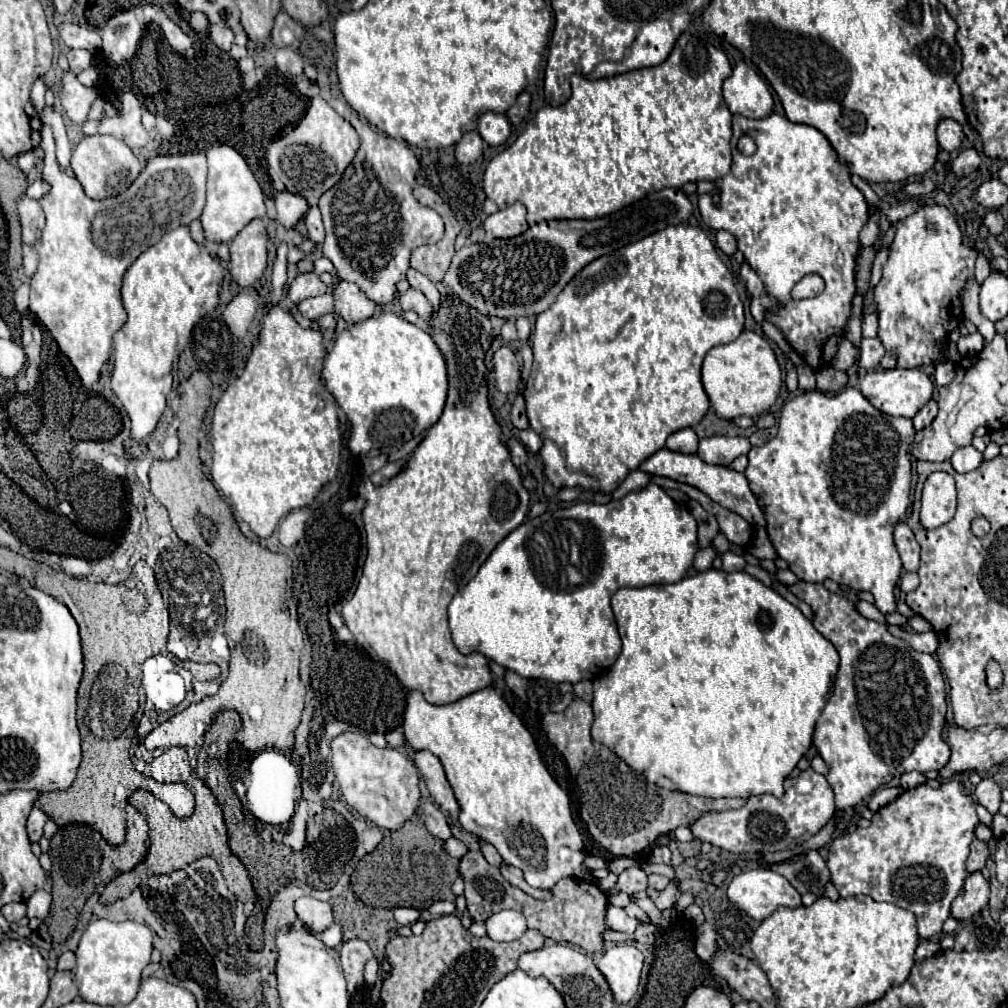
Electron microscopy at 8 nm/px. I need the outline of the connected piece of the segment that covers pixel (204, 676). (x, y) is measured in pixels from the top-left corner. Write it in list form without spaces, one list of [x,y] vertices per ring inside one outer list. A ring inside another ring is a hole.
[[[190,662],[190,672],[196,680],[206,682],[206,680],[216,680],[220,678],[220,668],[216,664],[198,664],[198,662]]]

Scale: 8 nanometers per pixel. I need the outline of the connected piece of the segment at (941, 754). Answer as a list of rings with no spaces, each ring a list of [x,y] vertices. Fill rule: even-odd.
[[[802,580],[790,586],[790,592],[814,610],[816,630],[824,638],[828,638],[840,654],[840,668],[834,680],[834,692],[816,722],[814,746],[830,768],[826,780],[836,794],[836,808],[840,810],[836,828],[842,830],[850,824],[850,818],[854,816],[852,808],[862,798],[870,796],[876,788],[892,782],[904,772],[940,770],[948,762],[950,750],[942,738],[942,724],[948,710],[946,686],[942,680],[940,664],[934,656],[916,652],[906,640],[892,636],[884,624],[864,618],[850,600],[828,592],[822,584],[810,584]]]

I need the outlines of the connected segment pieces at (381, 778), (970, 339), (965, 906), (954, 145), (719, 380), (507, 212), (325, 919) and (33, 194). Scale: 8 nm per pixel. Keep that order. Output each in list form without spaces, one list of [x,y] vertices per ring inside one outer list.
[[[344,732],[336,736],[330,744],[332,748],[332,768],[336,780],[342,788],[342,796],[348,806],[358,810],[364,818],[386,830],[398,830],[420,806],[418,770],[416,766],[400,754],[396,748],[376,748],[362,734]]]
[[[974,332],[970,336],[962,336],[958,340],[958,350],[962,356],[972,356],[972,354],[978,354],[982,348],[986,346],[984,342],[984,336],[980,332]]]
[[[972,872],[966,878],[958,898],[952,902],[952,916],[956,920],[972,918],[976,912],[988,906],[988,894],[990,894],[988,878],[982,872]]]
[[[942,120],[938,124],[938,142],[942,146],[942,150],[946,152],[956,152],[960,150],[962,146],[962,140],[964,140],[964,132],[962,132],[962,126],[956,122],[956,120]]]
[[[744,330],[734,342],[714,346],[706,354],[702,364],[702,384],[712,408],[720,418],[758,418],[760,414],[768,412],[780,394],[782,368],[770,342],[752,330]]]
[[[514,202],[512,206],[490,214],[484,220],[484,230],[494,238],[514,238],[528,230],[526,222],[526,206],[522,202]]]
[[[298,898],[294,902],[294,908],[296,908],[296,916],[298,920],[302,920],[304,924],[312,926],[312,932],[324,932],[332,922],[332,906],[324,900],[316,900],[316,898]]]
[[[38,178],[34,184],[30,184],[28,186],[28,190],[26,190],[26,194],[30,196],[30,198],[36,198],[36,200],[40,200],[42,196],[46,196],[50,192],[50,184],[46,184],[42,178]]]

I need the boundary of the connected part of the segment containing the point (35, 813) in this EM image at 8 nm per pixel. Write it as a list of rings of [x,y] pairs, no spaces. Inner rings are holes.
[[[32,808],[30,816],[28,816],[28,836],[30,836],[30,842],[38,842],[42,838],[42,828],[44,828],[44,822],[46,822],[46,814],[38,808]]]

